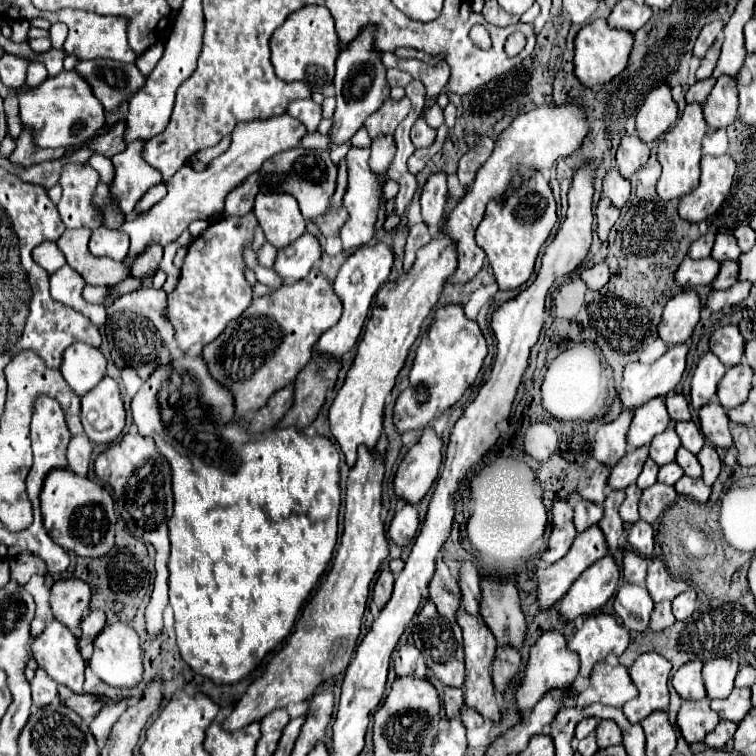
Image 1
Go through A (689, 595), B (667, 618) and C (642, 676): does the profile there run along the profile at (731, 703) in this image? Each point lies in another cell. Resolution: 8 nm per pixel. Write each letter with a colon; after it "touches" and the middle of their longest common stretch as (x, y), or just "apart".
A: apart
B: apart
C: apart

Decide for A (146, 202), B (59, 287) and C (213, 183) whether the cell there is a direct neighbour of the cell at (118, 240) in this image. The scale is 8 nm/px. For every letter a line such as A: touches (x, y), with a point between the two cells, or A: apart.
A: apart
B: apart
C: touches (129, 242)

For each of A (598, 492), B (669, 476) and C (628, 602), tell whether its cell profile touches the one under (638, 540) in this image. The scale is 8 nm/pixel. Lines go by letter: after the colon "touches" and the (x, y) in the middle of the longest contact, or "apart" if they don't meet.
A: apart
B: apart
C: apart

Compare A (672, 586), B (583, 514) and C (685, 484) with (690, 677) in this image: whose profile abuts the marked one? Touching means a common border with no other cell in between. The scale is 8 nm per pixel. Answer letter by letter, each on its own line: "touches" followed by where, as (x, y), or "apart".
A: apart
B: apart
C: apart

